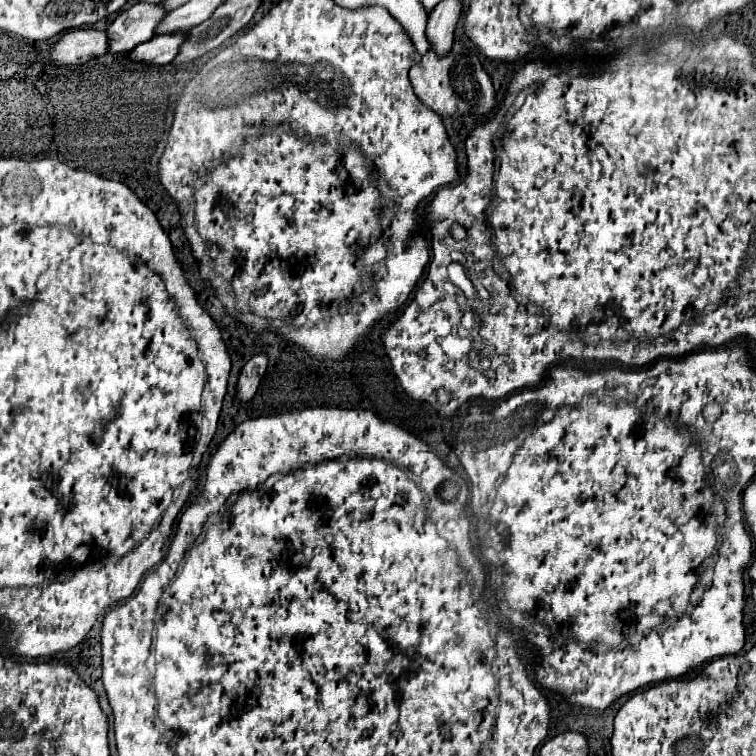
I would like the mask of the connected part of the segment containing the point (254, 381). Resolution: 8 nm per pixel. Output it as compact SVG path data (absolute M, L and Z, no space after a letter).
M255 355L245 363L237 381L237 391L235 391L235 397L239 403L249 403L255 397L257 387L265 375L265 369L267 369L265 355Z

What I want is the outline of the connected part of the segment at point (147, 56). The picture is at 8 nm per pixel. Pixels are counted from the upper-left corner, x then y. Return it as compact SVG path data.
M175 33L175 35L157 35L151 41L145 41L143 45L137 45L135 51L127 53L131 61L141 61L147 65L167 65L175 59L179 53L179 45L185 41L185 33Z

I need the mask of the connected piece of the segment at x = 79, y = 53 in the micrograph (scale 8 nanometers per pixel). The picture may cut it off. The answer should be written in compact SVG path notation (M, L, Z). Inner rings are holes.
M73 29L67 31L53 45L53 65L83 65L99 55L107 53L107 35L97 29Z

